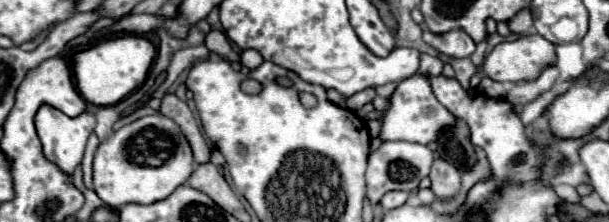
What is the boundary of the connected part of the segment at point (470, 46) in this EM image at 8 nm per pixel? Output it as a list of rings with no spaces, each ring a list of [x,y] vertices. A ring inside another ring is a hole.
[[[425,29],[423,41],[435,47],[439,53],[445,53],[451,57],[469,57],[477,47],[475,41],[463,29],[453,29],[443,35],[435,35],[429,29]]]

